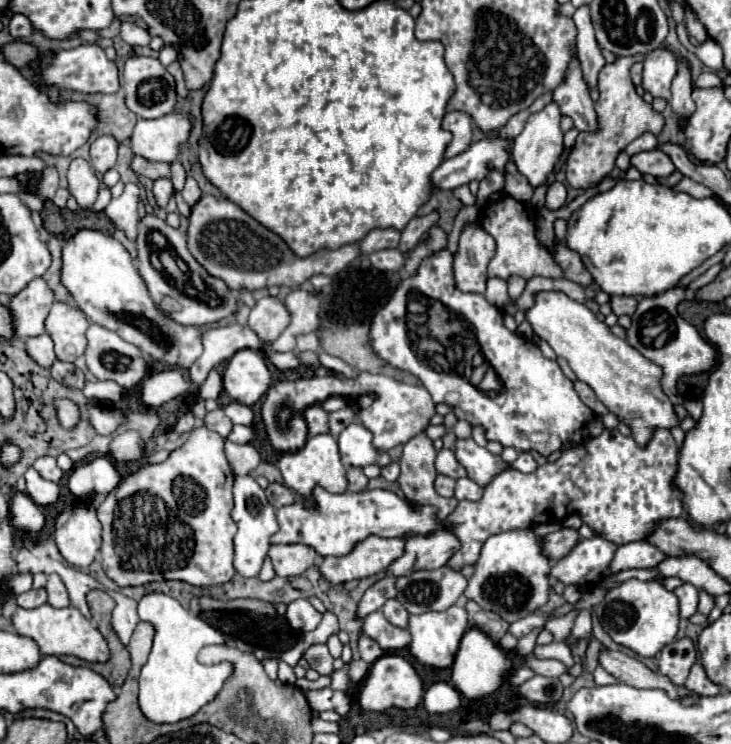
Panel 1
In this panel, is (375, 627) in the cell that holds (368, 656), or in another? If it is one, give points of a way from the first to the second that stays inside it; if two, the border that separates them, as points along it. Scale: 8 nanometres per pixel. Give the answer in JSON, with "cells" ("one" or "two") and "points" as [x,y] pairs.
{"cells":"two","points":[[363,633],[372,638],[372,640],[376,640],[380,648],[386,652]]}

